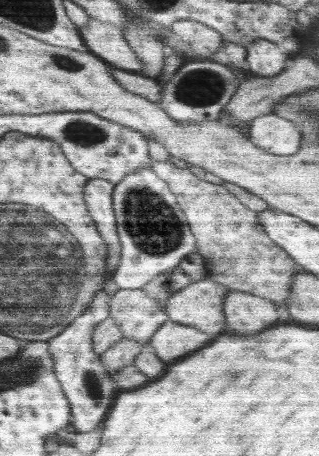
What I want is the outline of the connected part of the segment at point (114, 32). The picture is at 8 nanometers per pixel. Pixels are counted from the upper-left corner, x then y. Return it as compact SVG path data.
M91 17L85 27L78 28L87 51L101 58L112 68L139 72L143 62L125 41L123 32L109 23L101 23Z

